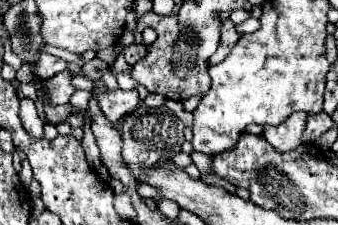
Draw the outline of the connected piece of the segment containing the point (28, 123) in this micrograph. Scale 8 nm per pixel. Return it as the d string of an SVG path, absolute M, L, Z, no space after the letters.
M21 99L21 111L19 111L23 129L31 135L31 137L43 137L43 121L37 115L35 109L35 101L31 99Z

